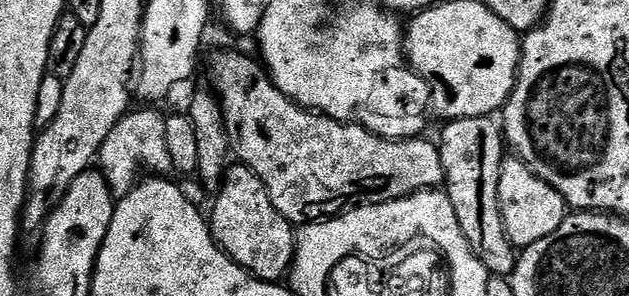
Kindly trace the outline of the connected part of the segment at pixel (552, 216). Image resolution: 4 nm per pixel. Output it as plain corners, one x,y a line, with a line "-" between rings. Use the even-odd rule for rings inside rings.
514,155
504,156
499,180
499,206
505,223
505,235
515,244
516,250
528,249
533,243
541,243
545,235
553,235
557,227
569,216
569,206
562,195
549,183
538,177
525,162

